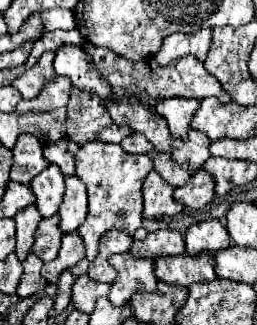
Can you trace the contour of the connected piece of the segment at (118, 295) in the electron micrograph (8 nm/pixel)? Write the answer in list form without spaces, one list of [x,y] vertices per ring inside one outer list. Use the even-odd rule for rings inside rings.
[[[129,252],[113,254],[109,262],[117,270],[117,280],[111,284],[111,292],[109,292],[109,300],[113,306],[129,304],[133,294],[157,290],[153,262],[145,258],[133,258]]]

